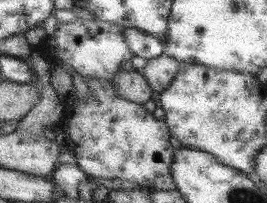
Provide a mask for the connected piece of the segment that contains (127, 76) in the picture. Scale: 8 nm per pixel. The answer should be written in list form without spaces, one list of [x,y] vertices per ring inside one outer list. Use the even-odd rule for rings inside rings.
[[[118,71],[112,82],[120,97],[139,104],[152,99],[154,90],[141,71]]]

